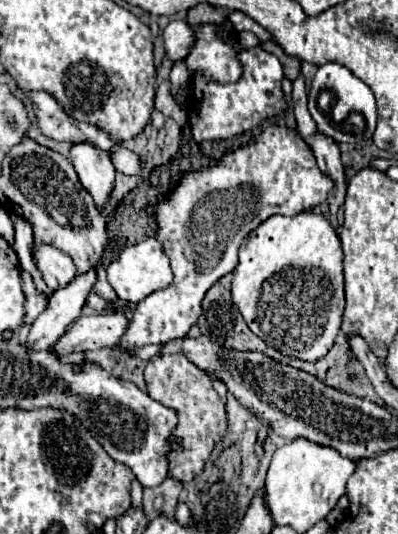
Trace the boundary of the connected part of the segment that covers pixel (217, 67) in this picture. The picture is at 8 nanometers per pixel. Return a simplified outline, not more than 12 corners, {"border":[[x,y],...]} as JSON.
{"border":[[201,24],[199,42],[185,58],[191,72],[201,70],[217,82],[235,82],[241,66],[231,44],[217,30],[231,24]]}

